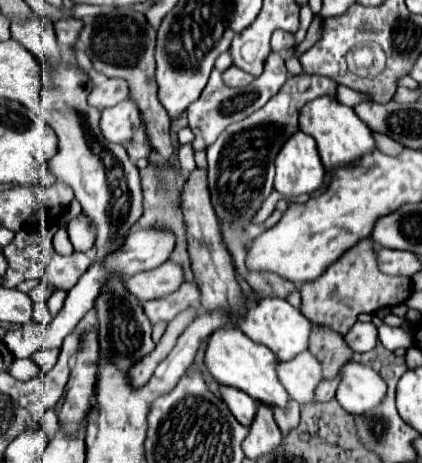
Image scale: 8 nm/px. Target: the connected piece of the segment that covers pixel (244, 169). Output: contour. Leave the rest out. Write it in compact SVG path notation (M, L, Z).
M300 74L300 76L290 76L282 90L270 98L266 106L262 106L258 112L250 114L248 118L230 124L214 144L206 148L208 154L208 184L210 184L210 194L212 194L212 204L214 210L222 222L222 236L224 242L234 258L236 270L240 276L252 286L252 290L260 298L268 296L278 296L278 298L288 298L296 286L292 282L286 282L278 278L276 274L266 274L266 272L254 272L246 274L244 268L244 258L246 258L246 244L242 242L242 228L248 218L260 208L264 198L272 192L272 180L274 180L274 160L284 146L284 142L300 130L298 126L298 114L300 110L314 98L318 96L330 96L336 98L336 80L326 78L326 76L310 76L310 74Z

